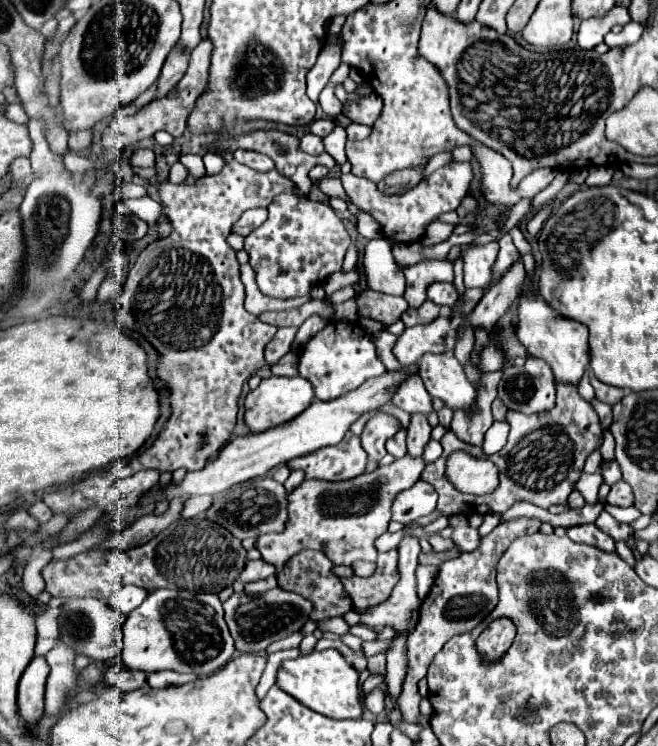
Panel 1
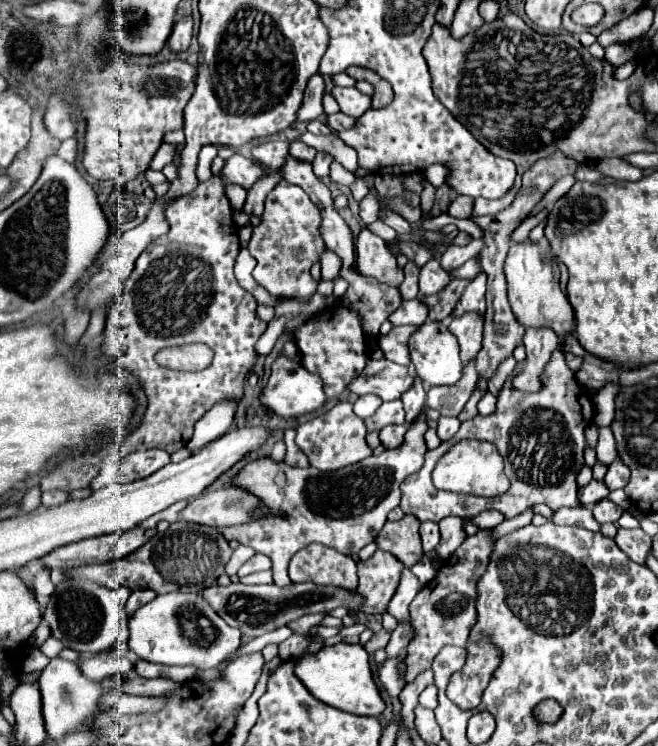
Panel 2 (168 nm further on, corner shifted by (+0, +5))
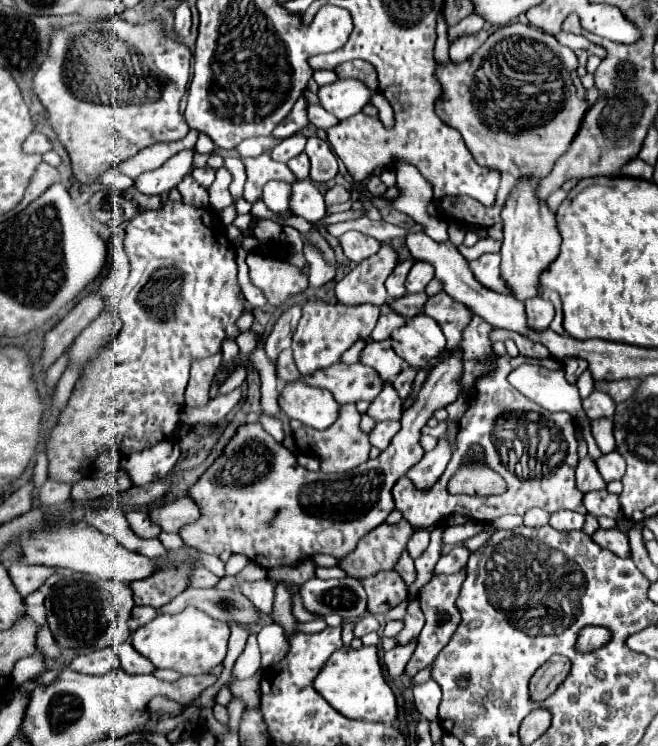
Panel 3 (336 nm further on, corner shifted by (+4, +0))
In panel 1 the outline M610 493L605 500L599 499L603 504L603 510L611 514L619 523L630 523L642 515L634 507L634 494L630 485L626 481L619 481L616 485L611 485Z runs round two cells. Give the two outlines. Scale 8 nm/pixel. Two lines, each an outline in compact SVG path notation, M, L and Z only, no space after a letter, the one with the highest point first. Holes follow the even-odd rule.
M619 481L616 485L611 485L610 493L605 501L616 507L632 507L634 505L634 494L630 485L626 481Z
M599 499L601 504L603 504L603 510L607 511L608 514L611 514L612 517L616 519L619 523L630 523L631 521L635 521L642 515L636 507L616 507L615 505L610 505L605 500Z

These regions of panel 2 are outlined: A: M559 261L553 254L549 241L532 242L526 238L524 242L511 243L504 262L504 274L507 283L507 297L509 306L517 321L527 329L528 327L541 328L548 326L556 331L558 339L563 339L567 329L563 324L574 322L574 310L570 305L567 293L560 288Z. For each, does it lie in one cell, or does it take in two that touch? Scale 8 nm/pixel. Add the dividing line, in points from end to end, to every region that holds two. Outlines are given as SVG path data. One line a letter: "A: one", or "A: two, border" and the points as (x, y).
A: one

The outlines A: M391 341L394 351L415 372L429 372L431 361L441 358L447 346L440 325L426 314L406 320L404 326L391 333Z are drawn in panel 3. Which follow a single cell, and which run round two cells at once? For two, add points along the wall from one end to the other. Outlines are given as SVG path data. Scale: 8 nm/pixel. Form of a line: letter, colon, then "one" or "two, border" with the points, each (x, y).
A: one

